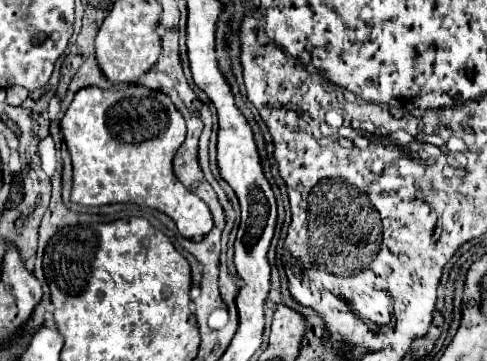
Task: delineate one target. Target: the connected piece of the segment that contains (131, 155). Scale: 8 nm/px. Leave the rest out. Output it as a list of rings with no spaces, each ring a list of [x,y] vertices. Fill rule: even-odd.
[[[120,85],[110,89],[84,87],[76,93],[66,115],[62,117],[60,129],[68,145],[74,165],[72,201],[80,205],[100,207],[108,203],[136,203],[158,209],[174,219],[182,237],[200,241],[212,229],[212,213],[208,205],[194,193],[190,193],[174,175],[172,159],[186,139],[186,123],[180,111],[174,107],[170,97],[162,91],[154,91],[142,85]]]

